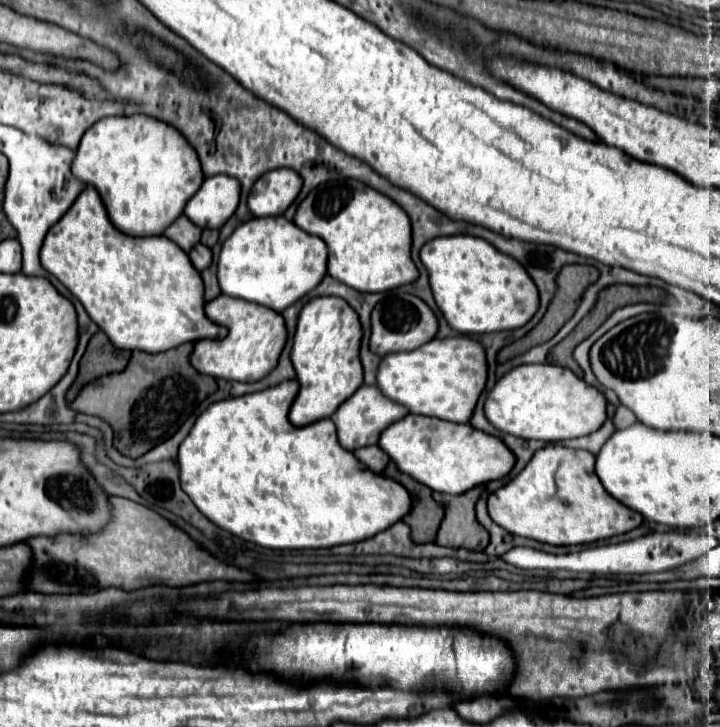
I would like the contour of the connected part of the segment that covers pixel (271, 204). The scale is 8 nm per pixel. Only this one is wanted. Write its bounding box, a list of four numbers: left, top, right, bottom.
[247,168,303,216]

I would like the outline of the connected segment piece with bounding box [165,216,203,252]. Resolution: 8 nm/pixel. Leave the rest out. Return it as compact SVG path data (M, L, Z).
M179 216L167 230L165 236L173 242L177 242L177 246L181 246L185 252L189 252L195 244L199 244L201 238L201 228L197 224L193 224L187 216Z

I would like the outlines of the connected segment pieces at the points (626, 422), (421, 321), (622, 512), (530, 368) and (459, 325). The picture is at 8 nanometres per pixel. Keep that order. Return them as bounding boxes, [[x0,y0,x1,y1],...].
[[613,406,639,430],[369,292,439,356],[487,444,645,546],[485,364,607,442],[421,234,539,334]]

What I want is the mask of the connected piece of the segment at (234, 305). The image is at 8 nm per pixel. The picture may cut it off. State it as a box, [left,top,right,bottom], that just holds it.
[191,296,287,382]

